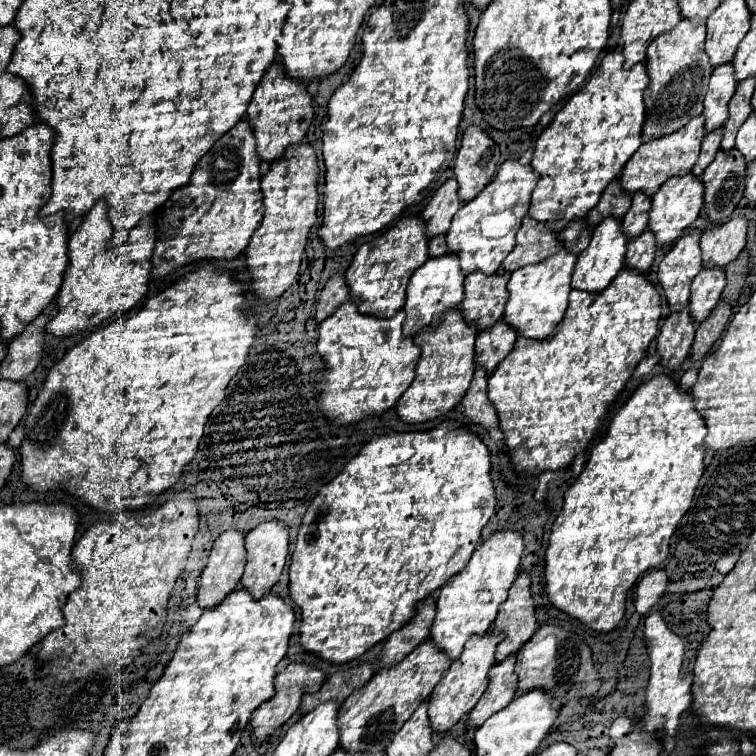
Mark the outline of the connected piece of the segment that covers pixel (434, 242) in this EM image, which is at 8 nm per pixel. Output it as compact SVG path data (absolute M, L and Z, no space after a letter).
M438 234L430 240L430 256L438 256L438 254L444 254L448 248L446 248L446 234Z

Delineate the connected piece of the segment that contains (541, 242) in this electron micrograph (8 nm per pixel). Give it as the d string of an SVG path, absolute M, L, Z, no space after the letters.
M526 216L522 222L522 228L516 234L516 246L504 258L500 272L514 272L516 268L522 268L526 264L542 262L544 258L560 250L562 242L548 226L540 226L538 222L532 222L534 232L530 234L530 222L532 222L530 216Z

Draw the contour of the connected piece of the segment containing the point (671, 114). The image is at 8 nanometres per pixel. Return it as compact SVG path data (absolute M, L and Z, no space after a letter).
M686 18L670 30L668 34L660 34L654 38L646 52L646 68L650 76L650 94L646 94L646 122L642 128L642 138L658 138L682 128L688 118L702 114L702 102L708 88L708 78L712 74L712 64L708 62L708 54L704 50L706 26L696 26Z

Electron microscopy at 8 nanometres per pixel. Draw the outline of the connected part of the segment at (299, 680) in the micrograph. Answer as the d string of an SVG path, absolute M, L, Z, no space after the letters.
M290 662L278 676L276 676L276 694L268 700L262 702L254 712L252 712L252 730L260 740L266 740L280 724L284 724L300 706L300 698L304 692L316 692L320 690L322 682L324 682L324 672L312 664L306 662Z

